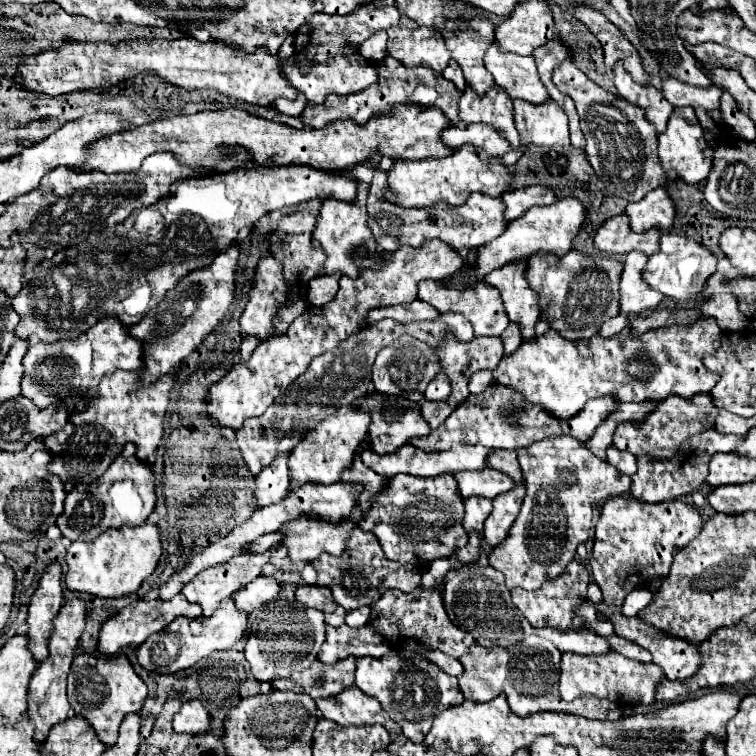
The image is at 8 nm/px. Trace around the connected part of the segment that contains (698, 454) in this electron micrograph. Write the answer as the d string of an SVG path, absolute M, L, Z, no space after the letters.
M716 429L694 435L688 443L680 447L680 455L676 459L664 459L664 463L652 463L652 459L640 459L638 457L638 471L632 475L632 495L640 501L646 503L660 503L660 501L670 501L678 499L684 493L696 491L708 475L708 463L714 453L718 451L734 451L736 443L740 443L742 437L736 435L720 435Z

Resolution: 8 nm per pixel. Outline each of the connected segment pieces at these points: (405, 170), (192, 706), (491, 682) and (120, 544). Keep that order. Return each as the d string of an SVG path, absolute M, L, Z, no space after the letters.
M464 145L456 149L452 155L444 159L422 159L422 161L396 161L388 169L388 187L384 191L384 199L404 207L432 207L436 203L448 205L464 205L470 193L482 193L490 197L500 197L510 183L510 169L498 161L482 163L472 145Z
M186 701L174 715L174 731L198 735L210 729L210 713L200 701Z
M532 637L526 643L516 643L512 647L480 647L474 643L470 645L468 653L460 657L464 673L458 677L458 683L464 699L474 703L492 701L504 691L512 713L518 717L528 717L538 711L568 713L568 703L558 693L560 657L562 653L556 649L556 645L542 637Z
M144 523L138 527L108 529L90 543L74 541L66 553L66 587L70 591L82 591L96 597L124 597L148 579L162 557L162 537L156 523Z

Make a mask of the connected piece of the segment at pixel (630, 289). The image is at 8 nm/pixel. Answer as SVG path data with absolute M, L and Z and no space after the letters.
M632 251L626 255L620 279L620 313L624 315L640 315L656 307L656 303L660 303L662 299L658 291L644 287L640 279L640 271L644 269L646 259L648 257L644 257L640 251Z

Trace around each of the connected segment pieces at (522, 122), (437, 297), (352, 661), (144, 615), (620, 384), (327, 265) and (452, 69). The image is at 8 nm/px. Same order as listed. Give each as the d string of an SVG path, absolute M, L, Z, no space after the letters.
M516 99L514 121L522 145L570 147L568 117L554 101L548 101L544 105L532 105Z
M423 280L419 283L417 298L420 301L430 303L440 313L448 313L448 311L462 313L472 323L476 337L498 337L510 323L508 317L504 315L504 309L502 309L502 303L500 303L500 295L498 295L496 287L492 287L492 285L484 283L484 281L476 283L476 287L472 287L468 291L452 291L448 287L447 282Z
M356 657L336 661L334 665L326 665L316 659L308 669L294 673L292 677L286 679L274 677L272 685L278 691L306 693L312 699L334 697L354 685L354 671L356 671Z
M182 593L174 595L170 601L162 601L162 599L138 599L134 603L130 603L128 607L120 609L114 617L106 619L100 631L100 639L98 639L98 651L104 655L116 655L118 649L122 647L138 647L140 643L146 641L148 635L164 629L168 623L172 623L176 617L190 617L196 619L202 615L202 607L198 603L190 603L184 599Z
M700 317L692 325L670 325L670 327L658 327L652 329L648 335L632 337L630 333L622 331L614 337L592 337L582 341L566 341L564 337L556 335L552 329L534 339L524 341L512 355L504 355L498 367L494 369L494 383L510 385L512 389L518 389L524 393L524 397L530 403L540 403L550 411L552 415L560 419L568 419L582 411L588 399L602 397L602 395L616 395L620 401L646 401L646 399L666 399L670 395L678 397L694 397L698 393L708 393L714 385L718 375L712 373L704 365L706 353L716 353L722 341L722 329L716 325L716 319Z
M358 185L358 199L356 203L344 203L344 201L336 201L336 199L324 199L322 207L320 207L320 215L316 219L316 227L314 227L314 239L320 241L324 253L326 253L326 261L324 261L324 273L332 275L332 273L342 273L350 279L356 279L362 271L362 267L356 263L356 249L366 249L366 255L374 255L376 253L376 241L372 237L372 231L368 229L368 213L366 213L366 195L368 195L368 185Z
M452 59L450 63L448 63L448 67L444 69L444 73L442 73L446 79L450 79L454 85L456 85L456 89L460 89L460 91L464 91L464 87L466 87L466 81L464 81L464 75L462 75L462 71L460 71L460 65Z

